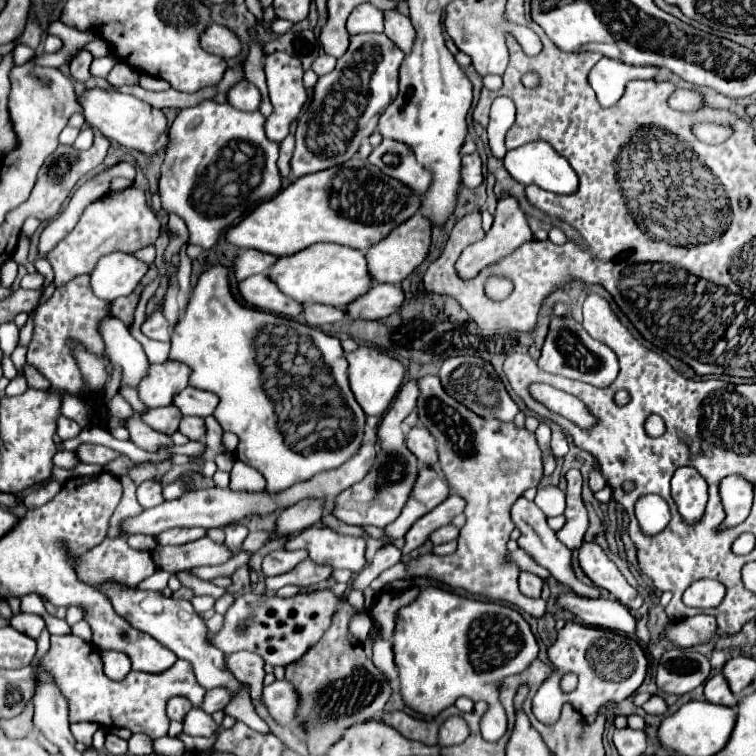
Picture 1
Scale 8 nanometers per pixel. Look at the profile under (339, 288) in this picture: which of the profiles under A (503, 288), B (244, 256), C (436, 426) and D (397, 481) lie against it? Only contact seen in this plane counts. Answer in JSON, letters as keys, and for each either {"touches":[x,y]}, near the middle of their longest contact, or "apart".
{"A":"apart","B":{"touches":[274,264]},"C":"apart","D":"apart"}

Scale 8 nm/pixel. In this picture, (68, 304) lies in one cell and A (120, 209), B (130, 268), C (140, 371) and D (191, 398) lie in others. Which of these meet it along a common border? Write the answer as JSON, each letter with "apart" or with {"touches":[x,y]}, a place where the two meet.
{"A":{"touches":[72,279]},"B":{"touches":[94,292]},"C":{"touches":[100,332]},"D":"apart"}

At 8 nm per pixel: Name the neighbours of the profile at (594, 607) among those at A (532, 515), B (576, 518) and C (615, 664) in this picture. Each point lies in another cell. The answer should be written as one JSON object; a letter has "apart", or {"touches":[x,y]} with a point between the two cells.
{"A":{"touches":[584,596]},"B":"apart","C":{"touches":[605,628]}}

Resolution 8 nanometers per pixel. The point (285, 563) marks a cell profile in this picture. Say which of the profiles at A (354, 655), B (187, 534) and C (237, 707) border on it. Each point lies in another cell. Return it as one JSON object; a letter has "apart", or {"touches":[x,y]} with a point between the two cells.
{"A":"apart","B":"apart","C":"apart"}

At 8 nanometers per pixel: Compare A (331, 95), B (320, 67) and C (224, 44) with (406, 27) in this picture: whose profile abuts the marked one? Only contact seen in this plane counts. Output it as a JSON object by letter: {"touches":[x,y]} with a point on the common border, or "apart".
{"A":{"touches":[394,44]},"B":"apart","C":"apart"}

